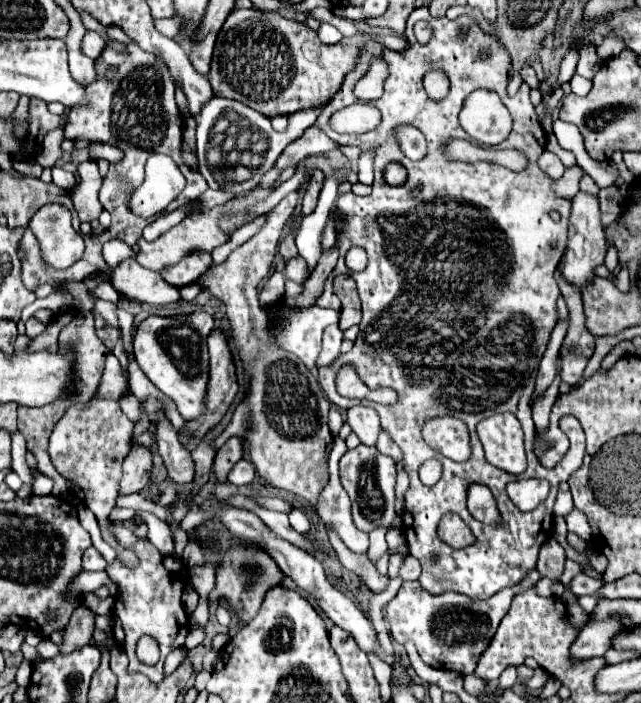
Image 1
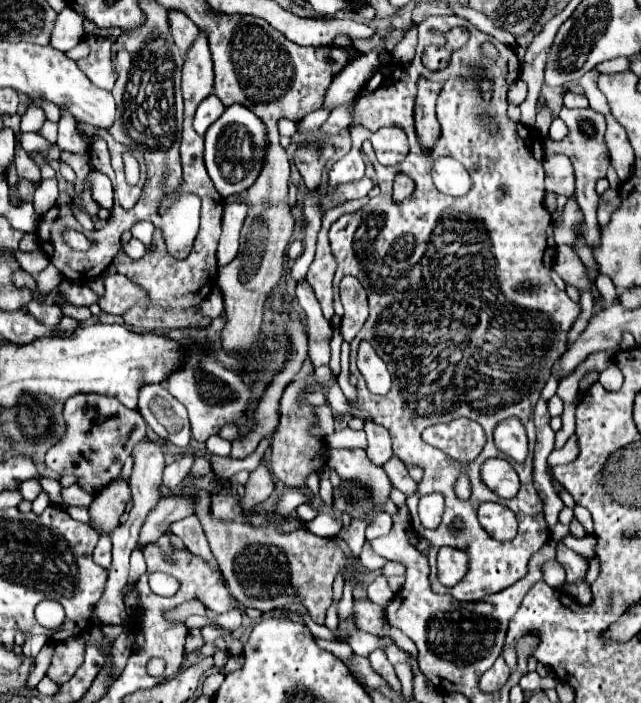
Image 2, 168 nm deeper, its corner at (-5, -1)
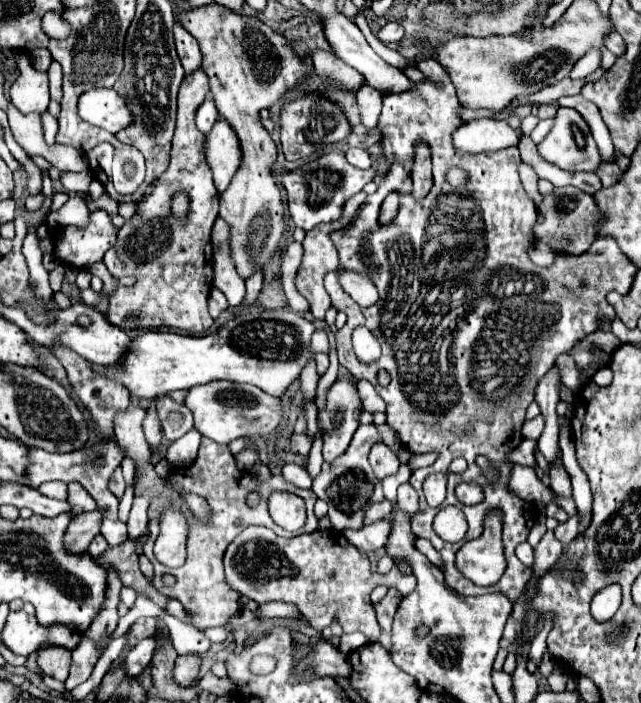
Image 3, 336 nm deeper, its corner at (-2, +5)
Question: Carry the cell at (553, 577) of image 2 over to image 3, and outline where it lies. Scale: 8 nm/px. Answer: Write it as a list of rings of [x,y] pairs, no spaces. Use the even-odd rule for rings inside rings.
[[[521,543],[519,547],[517,547],[517,557],[525,563],[525,565],[533,565],[535,563],[535,551],[533,551],[533,547],[529,545],[529,543]]]

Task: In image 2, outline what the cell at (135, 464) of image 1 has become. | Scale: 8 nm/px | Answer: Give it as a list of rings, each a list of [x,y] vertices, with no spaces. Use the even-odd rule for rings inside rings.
[[[112,481],[104,491],[96,495],[94,503],[88,507],[92,527],[98,533],[110,533],[112,529],[116,529],[130,497],[130,487],[124,481]]]

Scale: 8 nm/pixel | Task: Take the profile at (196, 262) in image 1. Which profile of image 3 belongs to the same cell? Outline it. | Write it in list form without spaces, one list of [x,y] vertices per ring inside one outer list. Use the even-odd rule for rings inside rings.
[[[201,67],[185,75],[179,87],[177,129],[169,169],[145,191],[143,199],[137,203],[135,217],[119,229],[117,243],[111,249],[117,255],[119,265],[105,263],[113,277],[135,277],[135,285],[117,287],[117,291],[109,297],[107,319],[125,331],[175,327],[199,335],[213,325],[213,317],[207,311],[207,297],[213,283],[211,229],[219,215],[219,193],[201,155],[205,135],[197,131],[193,121],[197,107],[207,95],[209,77]],[[177,189],[185,189],[191,197],[187,225],[177,225],[169,211],[171,195]]]

